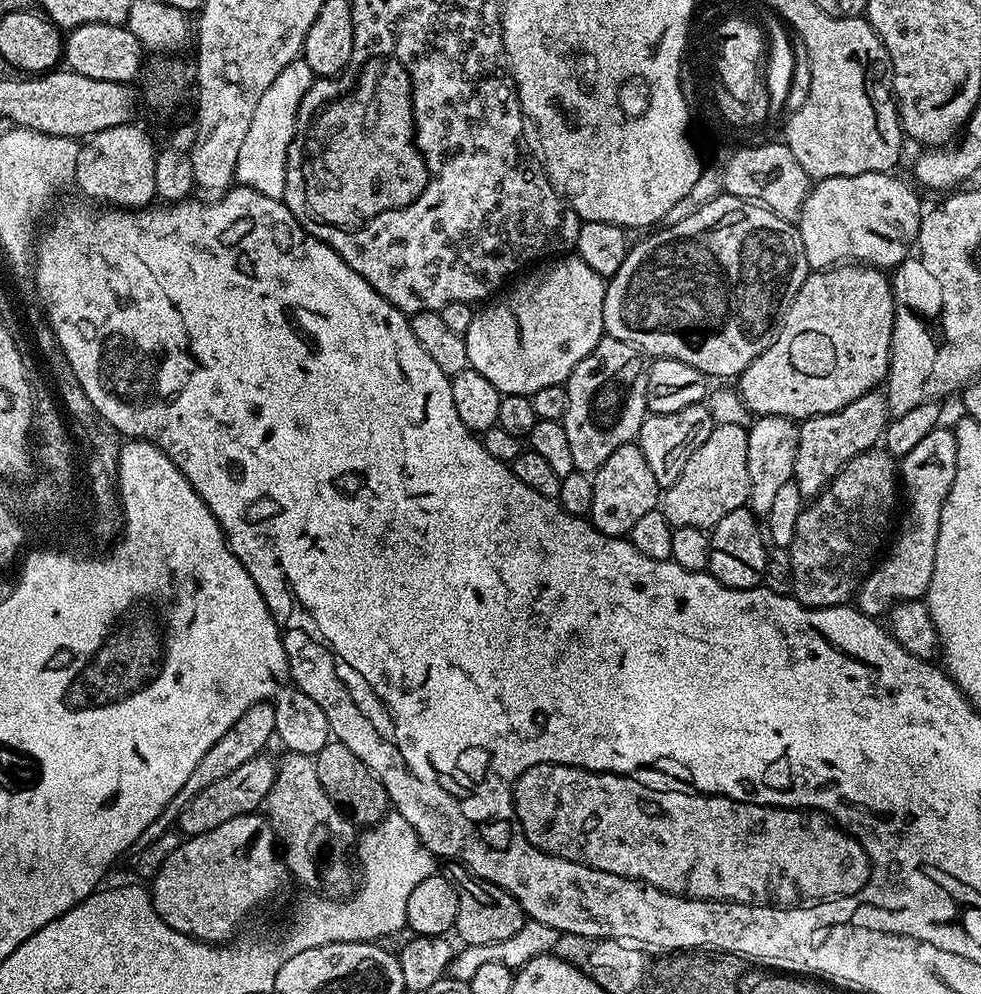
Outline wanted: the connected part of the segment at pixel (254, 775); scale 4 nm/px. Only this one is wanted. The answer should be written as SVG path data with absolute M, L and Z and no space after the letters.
M268 754L254 757L250 762L238 766L238 770L226 774L226 778L218 778L218 782L206 786L206 790L202 790L191 799L190 804L182 810L180 815L179 831L185 837L206 834L206 830L214 830L222 826L222 822L230 822L230 818L255 813L259 809L256 807L259 804L261 807L267 801L270 786L274 786L275 777L276 766L273 757L268 757Z

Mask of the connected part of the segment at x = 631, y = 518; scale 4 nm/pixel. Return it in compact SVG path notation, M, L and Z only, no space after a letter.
M639 443L618 446L606 462L592 476L594 486L594 502L590 519L592 525L607 536L627 537L628 532L645 514L657 511L662 500L662 489L654 482L654 473L642 455Z

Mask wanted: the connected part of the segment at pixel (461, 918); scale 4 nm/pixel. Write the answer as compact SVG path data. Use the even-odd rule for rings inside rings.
M452 862L447 866L448 881L458 894L458 914L454 932L464 939L465 945L497 944L510 938L516 931L522 930L526 919L524 911L520 909L520 903L506 890L502 890L497 884L479 880L459 862Z

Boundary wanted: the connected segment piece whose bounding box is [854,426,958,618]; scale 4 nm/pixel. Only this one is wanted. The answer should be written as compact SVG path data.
M938 426L910 450L899 461L898 476L902 481L902 492L908 495L908 509L904 512L904 521L900 524L900 533L888 553L860 585L855 597L855 607L873 618L880 618L889 608L902 600L920 600L927 597L930 578L934 574L934 554L938 546L938 526L942 518L942 506L950 486L954 486L956 473L956 433L951 427Z

